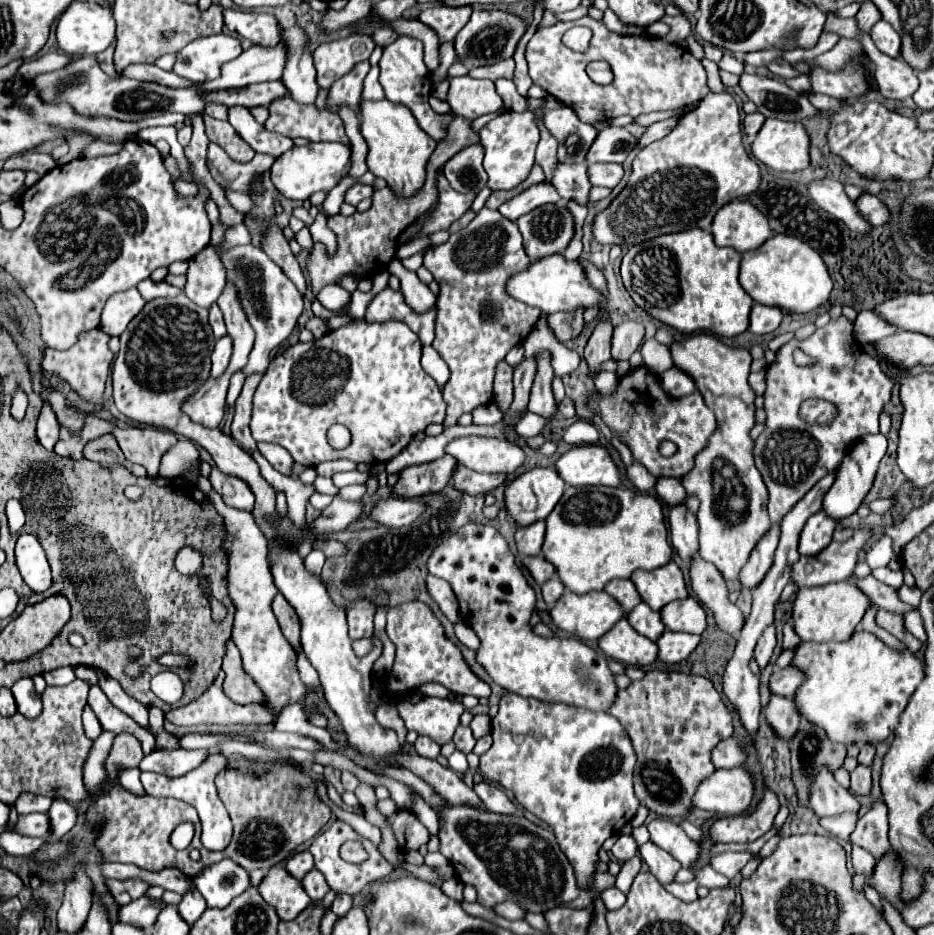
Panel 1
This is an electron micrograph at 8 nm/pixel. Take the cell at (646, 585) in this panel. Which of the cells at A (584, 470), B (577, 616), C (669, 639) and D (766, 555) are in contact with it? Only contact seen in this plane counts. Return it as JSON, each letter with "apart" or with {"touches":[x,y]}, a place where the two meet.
{"A":"apart","B":"apart","C":"apart","D":"apart"}

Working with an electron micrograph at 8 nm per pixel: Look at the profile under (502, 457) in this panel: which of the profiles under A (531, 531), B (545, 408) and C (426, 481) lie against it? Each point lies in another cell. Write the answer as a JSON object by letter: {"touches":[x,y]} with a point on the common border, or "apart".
{"A":"apart","B":"apart","C":{"touches":[452,457]}}

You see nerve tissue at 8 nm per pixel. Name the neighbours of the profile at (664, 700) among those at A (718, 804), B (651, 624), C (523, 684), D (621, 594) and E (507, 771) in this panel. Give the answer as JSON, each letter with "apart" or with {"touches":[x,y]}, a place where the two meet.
{"A":{"touches":[697,787]},"B":"apart","C":{"touches":[613,700]},"D":"apart","E":{"touches":[634,751]}}

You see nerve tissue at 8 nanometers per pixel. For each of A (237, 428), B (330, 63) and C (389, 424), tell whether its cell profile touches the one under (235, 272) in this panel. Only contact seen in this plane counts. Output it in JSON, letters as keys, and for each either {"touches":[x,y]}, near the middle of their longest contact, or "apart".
{"A":{"touches":[253,375]},"B":"apart","C":{"touches":[267,367]}}

